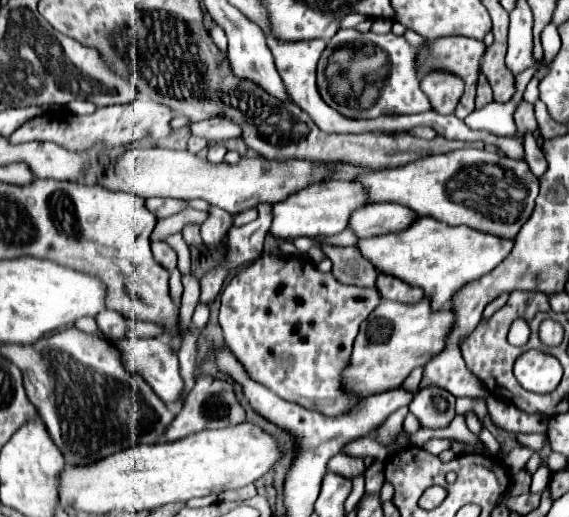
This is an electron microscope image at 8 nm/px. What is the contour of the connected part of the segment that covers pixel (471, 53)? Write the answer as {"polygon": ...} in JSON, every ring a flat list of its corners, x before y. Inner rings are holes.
{"polygon":[[436,38,428,44,424,44,418,50,418,76,428,74,428,70,446,70,458,78,464,80,464,94,454,110,454,116,464,120,474,110,474,96,476,96,476,84,478,84,478,70,480,70,480,58,486,52,484,42,474,38]]}

